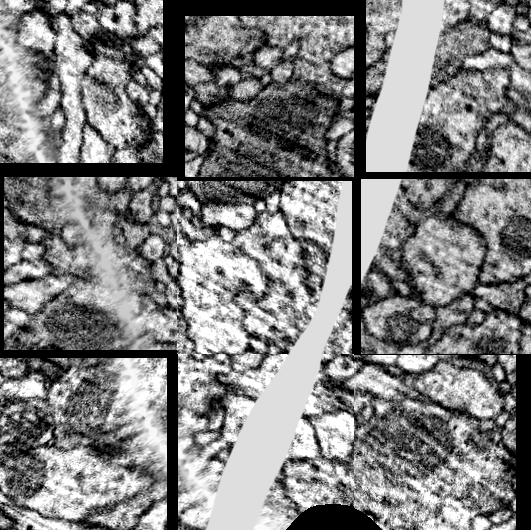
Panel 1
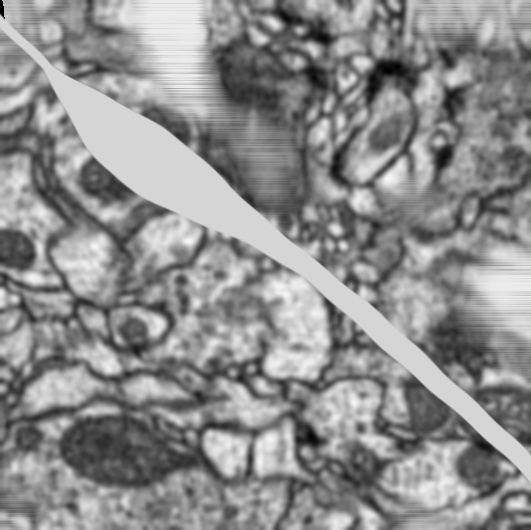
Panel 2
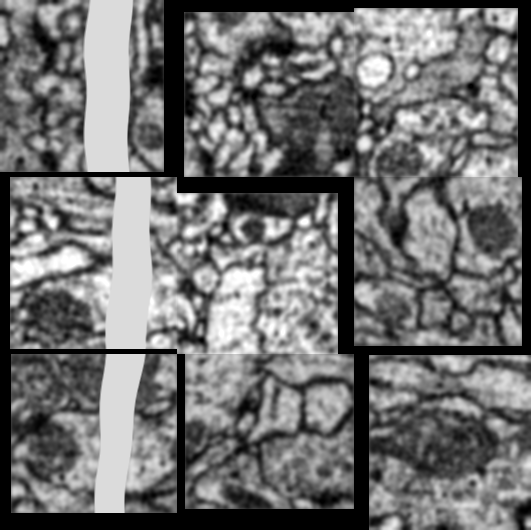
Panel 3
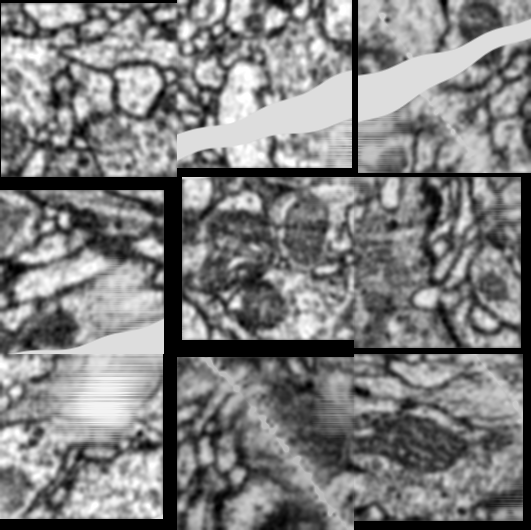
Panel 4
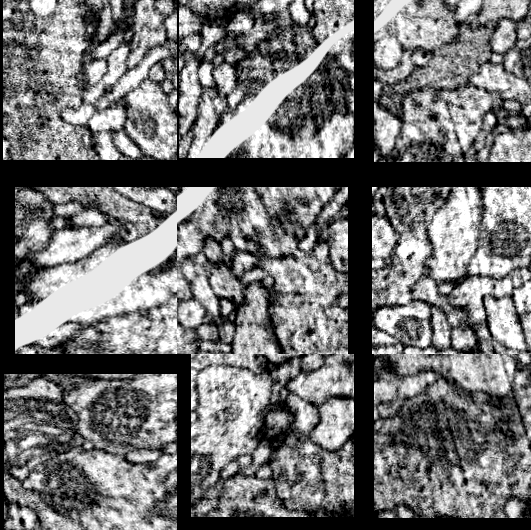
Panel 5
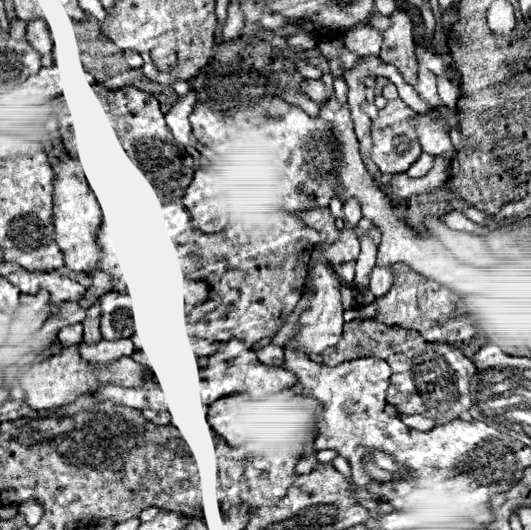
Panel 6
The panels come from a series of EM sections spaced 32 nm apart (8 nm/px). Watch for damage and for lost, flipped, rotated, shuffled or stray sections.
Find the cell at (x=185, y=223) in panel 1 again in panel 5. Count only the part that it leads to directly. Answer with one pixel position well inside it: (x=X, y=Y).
(x=313, y=319)

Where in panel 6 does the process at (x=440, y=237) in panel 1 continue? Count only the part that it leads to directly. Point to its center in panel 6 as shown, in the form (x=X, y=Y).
(x=77, y=215)

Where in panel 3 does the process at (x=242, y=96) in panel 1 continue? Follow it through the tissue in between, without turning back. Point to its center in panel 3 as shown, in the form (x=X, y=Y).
(x=274, y=89)

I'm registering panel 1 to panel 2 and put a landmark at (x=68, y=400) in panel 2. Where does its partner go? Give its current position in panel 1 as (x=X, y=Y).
(x=451, y=399)

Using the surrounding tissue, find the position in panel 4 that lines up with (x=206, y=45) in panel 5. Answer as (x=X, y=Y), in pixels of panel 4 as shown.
(x=212, y=409)

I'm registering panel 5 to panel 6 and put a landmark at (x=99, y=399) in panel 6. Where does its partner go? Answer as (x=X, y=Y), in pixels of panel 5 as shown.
(x=441, y=386)

